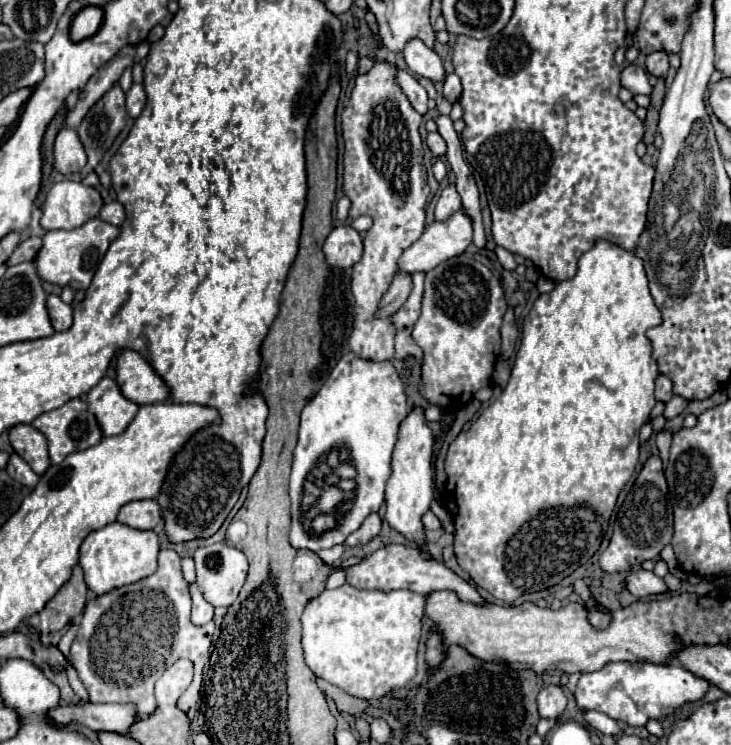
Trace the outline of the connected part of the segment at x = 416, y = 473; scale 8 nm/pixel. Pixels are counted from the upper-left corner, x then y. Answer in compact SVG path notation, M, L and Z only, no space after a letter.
M413 405L413 409L407 413L407 417L399 425L397 443L393 449L393 461L391 461L391 477L387 481L385 489L385 505L387 513L385 519L389 525L413 541L423 541L423 523L421 515L429 509L433 499L433 431L425 419L425 411L419 405Z

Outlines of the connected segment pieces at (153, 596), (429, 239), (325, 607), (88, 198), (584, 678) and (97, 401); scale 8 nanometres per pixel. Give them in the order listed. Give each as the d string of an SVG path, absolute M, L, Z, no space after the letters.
M165 549L159 553L159 569L151 575L145 577L137 583L113 589L105 595L95 597L85 605L83 621L79 625L77 637L71 645L71 663L79 673L79 679L83 681L89 701L91 703L131 703L137 709L139 717L147 717L155 709L155 695L153 695L153 683L157 677L173 665L173 661L181 657L189 657L195 665L195 677L189 689L181 695L179 707L183 711L189 711L189 707L197 705L201 699L201 673L209 665L211 657L211 645L213 645L213 633L215 633L215 623L209 621L207 625L193 625L191 621L191 595L189 595L189 585L183 579L181 573L181 563L179 555L173 549Z
M461 207L457 213L453 213L449 219L445 221L435 221L431 223L425 233L421 235L419 241L415 241L403 255L401 255L401 261L399 261L399 269L403 273L417 273L417 271L423 271L427 273L429 269L437 267L439 263L455 257L455 255L461 255L467 245L473 241L473 221L471 217L467 215L465 207Z
M351 585L325 589L307 603L301 617L307 667L315 677L361 699L381 699L387 691L405 687L417 667L423 605L425 597L413 591L359 591Z
M63 179L55 183L47 193L41 225L47 231L77 229L77 225L83 225L85 221L97 217L101 207L103 199L95 187Z
M609 663L599 671L593 673L583 673L579 677L577 689L575 689L575 699L577 707L581 711L601 711L615 721L623 721L631 727L645 727L649 719L667 719L669 715L675 713L675 709L683 707L685 703L695 703L699 701L711 683L703 677L697 677L695 673L679 667L679 665L661 665L661 663Z
M103 377L89 393L87 393L89 409L95 413L103 435L119 435L125 431L125 427L131 423L131 419L137 415L139 405L129 401L115 379Z

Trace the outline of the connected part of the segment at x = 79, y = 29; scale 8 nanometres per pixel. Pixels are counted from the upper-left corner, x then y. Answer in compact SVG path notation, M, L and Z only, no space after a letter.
M97 7L81 9L81 13L77 13L77 17L73 19L73 25L71 25L73 41L83 41L85 37L91 37L93 33L97 33L101 19L103 19L101 9L97 9Z

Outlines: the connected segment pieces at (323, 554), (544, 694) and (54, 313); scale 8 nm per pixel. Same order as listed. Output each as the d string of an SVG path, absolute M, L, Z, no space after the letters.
M339 544L334 546L331 549L324 549L318 552L318 556L321 558L323 562L325 562L328 565L334 565L338 561L340 561L340 558L345 550L345 547L343 544Z
M547 685L537 697L541 717L559 717L567 707L567 697L559 685Z
M49 295L47 297L47 311L49 311L51 323L53 323L53 327L57 331L65 331L73 323L73 309L71 309L71 305L63 303L59 295Z

